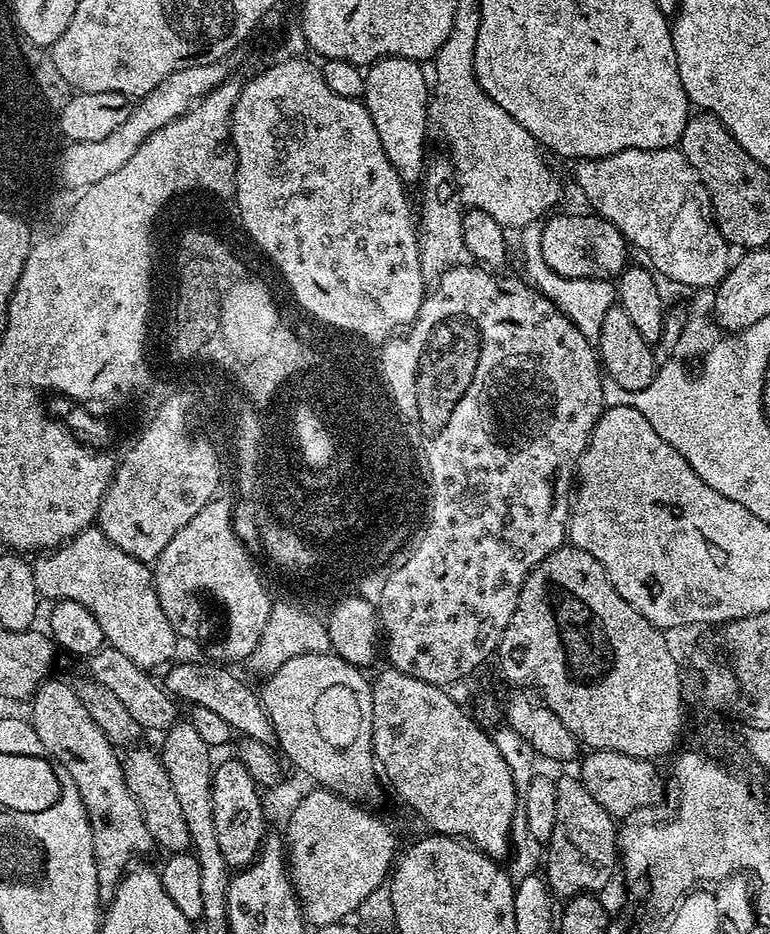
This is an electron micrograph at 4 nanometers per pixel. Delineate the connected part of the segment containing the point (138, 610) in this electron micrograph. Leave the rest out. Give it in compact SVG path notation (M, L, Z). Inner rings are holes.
M99 527L85 528L73 540L37 560L40 561L34 564L34 582L41 597L48 602L82 602L98 618L105 641L126 654L130 662L153 670L163 669L177 659L178 637L158 602L153 569L126 554L126 550L118 550L100 533Z

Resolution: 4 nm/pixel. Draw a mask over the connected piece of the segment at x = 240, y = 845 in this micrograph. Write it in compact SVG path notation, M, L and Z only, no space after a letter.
M229 758L215 765L212 769L212 805L214 806L214 830L218 833L218 846L222 849L222 858L226 858L229 869L243 870L248 868L260 855L266 833L264 833L264 804L260 801L261 789L250 778L250 770L242 762Z

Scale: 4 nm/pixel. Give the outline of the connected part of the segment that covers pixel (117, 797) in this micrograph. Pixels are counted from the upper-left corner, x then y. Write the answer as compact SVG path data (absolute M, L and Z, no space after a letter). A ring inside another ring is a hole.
M56 679L45 680L37 688L36 695L31 697L30 723L42 746L50 750L59 764L66 766L70 778L74 778L78 786L78 794L82 794L94 838L100 894L108 898L115 893L116 885L133 863L131 860L139 852L153 847L154 841L150 830L146 830L146 818L142 818L139 802L124 780L124 765L121 753L116 753L117 745L112 744L97 722L94 722L75 687Z

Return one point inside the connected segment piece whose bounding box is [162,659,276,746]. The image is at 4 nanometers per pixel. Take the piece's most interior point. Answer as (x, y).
(211, 685)

